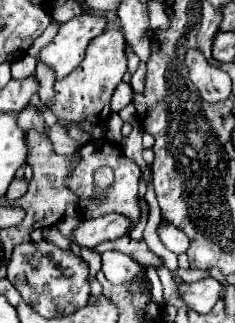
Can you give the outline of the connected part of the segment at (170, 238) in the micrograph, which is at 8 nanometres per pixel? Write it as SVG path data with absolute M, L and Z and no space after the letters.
M165 224L159 230L159 238L165 244L167 250L175 252L175 254L183 254L189 248L189 238L185 236L185 232L181 232L179 228L175 228L173 224Z

